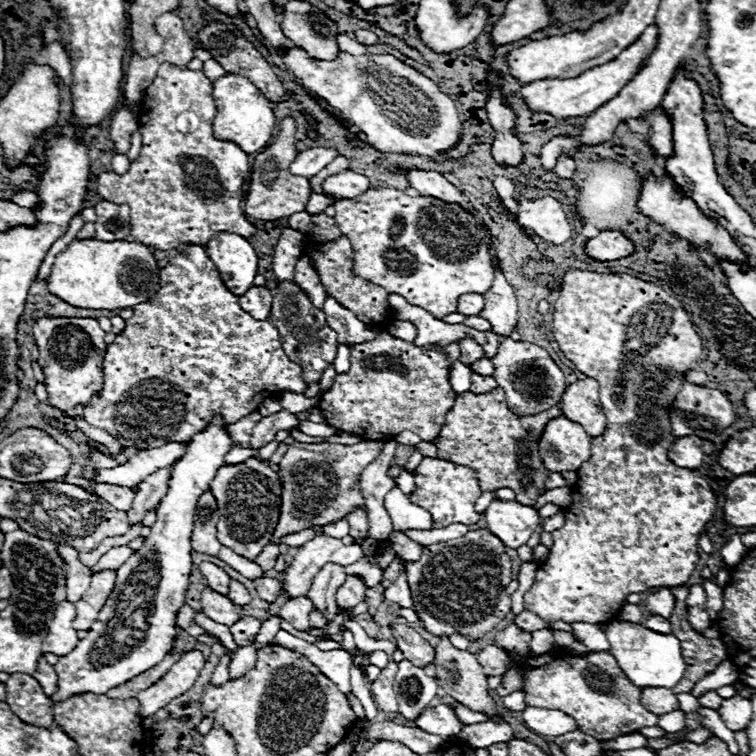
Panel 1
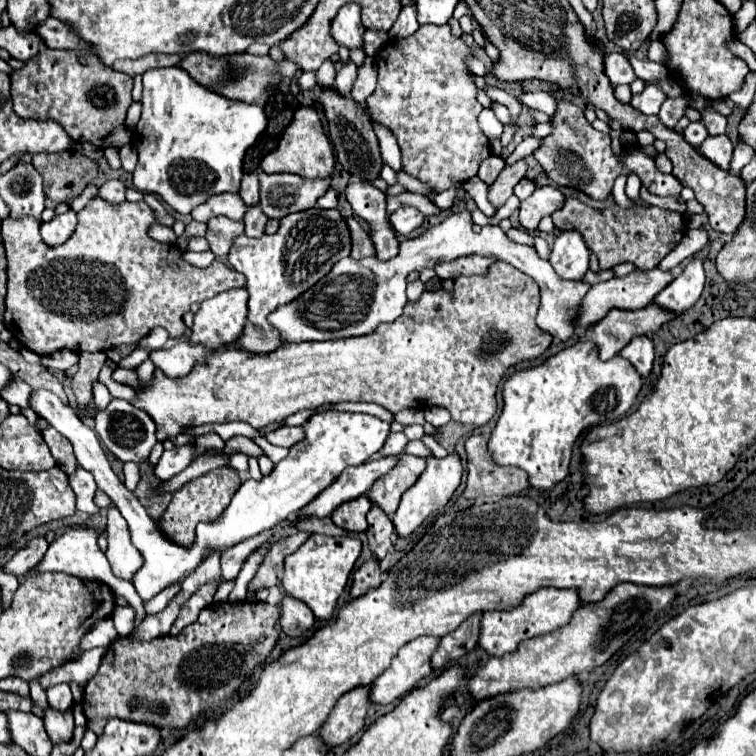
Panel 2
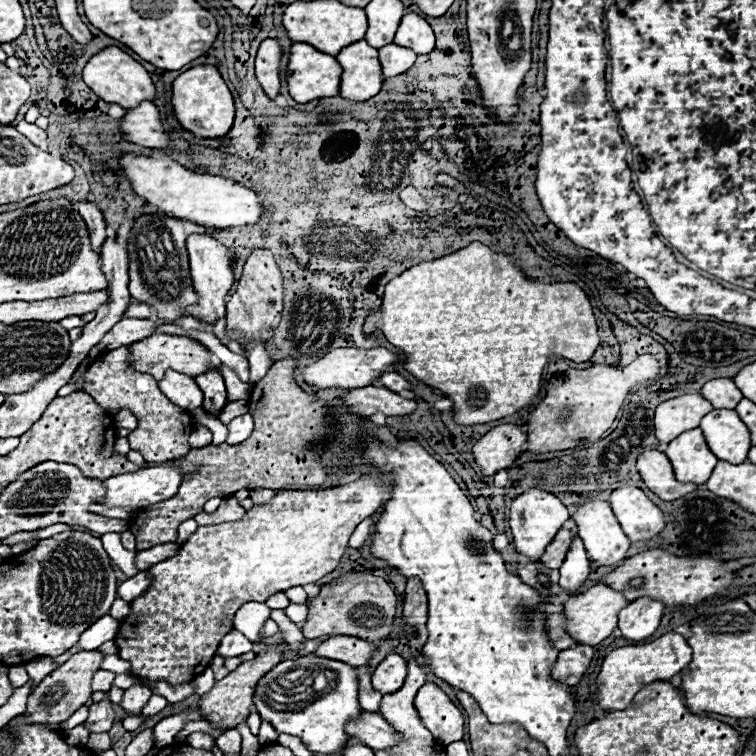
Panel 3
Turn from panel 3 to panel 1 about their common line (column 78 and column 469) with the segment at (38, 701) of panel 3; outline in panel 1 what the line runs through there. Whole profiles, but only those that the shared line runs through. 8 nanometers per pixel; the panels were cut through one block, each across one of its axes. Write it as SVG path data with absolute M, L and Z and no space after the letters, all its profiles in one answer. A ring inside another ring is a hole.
M440 636L438 644L436 644L436 656L434 656L434 666L436 666L436 680L438 684L446 690L446 694L450 694L454 700L466 704L468 708L474 710L484 710L492 716L492 720L500 720L502 714L496 710L494 700L488 696L488 686L486 686L486 674L484 668L480 666L480 662L476 660L474 654L470 654L468 650L458 650L450 644L448 636Z

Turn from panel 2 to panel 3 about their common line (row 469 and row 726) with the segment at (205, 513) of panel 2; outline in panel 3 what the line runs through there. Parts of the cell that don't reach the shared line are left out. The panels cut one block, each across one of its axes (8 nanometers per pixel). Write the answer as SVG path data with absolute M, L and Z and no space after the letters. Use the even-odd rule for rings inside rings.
M274 646L274 648L266 648L264 652L256 654L254 660L246 660L242 662L234 672L230 672L226 678L218 680L214 684L214 688L210 692L206 692L200 700L200 712L202 716L212 722L216 728L222 728L222 730L230 730L234 728L236 724L244 722L248 718L248 714L252 712L252 698L254 698L254 690L256 690L256 684L262 676L266 676L266 672L270 672L270 668L274 668L276 664L280 664L284 658L284 648L282 646Z

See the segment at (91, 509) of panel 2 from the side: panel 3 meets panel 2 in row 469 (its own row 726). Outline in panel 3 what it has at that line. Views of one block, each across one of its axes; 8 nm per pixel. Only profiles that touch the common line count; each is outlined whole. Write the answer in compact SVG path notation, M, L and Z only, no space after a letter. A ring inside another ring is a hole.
M80 724L78 728L74 728L74 730L70 730L70 732L64 732L64 736L66 736L66 742L68 744L76 744L76 746L86 746L86 742L88 742L88 736L90 736L90 732Z

